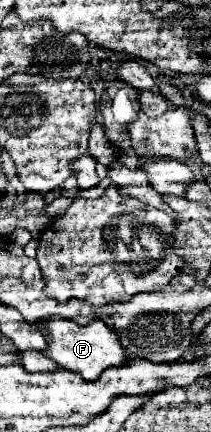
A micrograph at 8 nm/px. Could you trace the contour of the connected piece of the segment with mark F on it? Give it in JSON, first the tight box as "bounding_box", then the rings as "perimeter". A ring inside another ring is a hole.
{"bounding_box":[42,316,126,382],"perimeter":[[[48,316],[42,320],[42,334],[46,334],[44,356],[52,358],[60,368],[80,374],[84,380],[94,382],[98,376],[110,368],[126,362],[126,352],[118,340],[118,334],[112,332],[102,320],[94,320],[86,326],[80,326],[62,316]]]}

